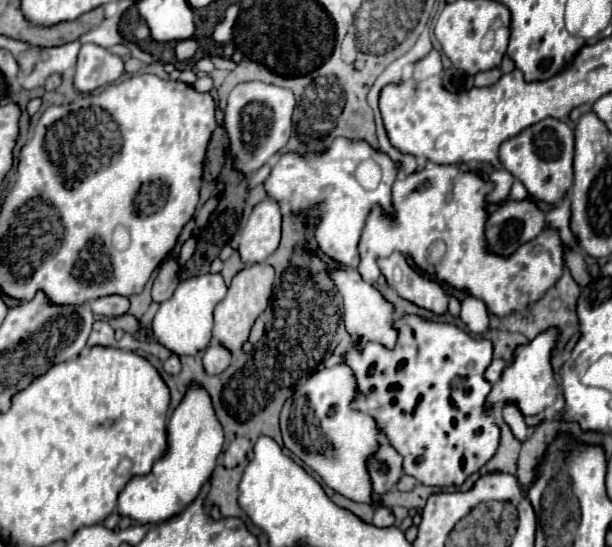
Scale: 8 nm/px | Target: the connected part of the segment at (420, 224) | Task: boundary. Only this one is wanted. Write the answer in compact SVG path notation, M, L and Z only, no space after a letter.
M430 164L420 172L402 176L392 186L392 204L396 214L388 218L378 206L366 220L360 238L360 266L362 280L374 284L380 278L376 258L390 256L392 252L410 254L418 266L426 260L428 248L442 240L446 254L440 270L434 272L438 280L448 282L458 290L468 290L472 296L486 302L496 316L506 316L528 304L534 304L564 270L564 246L556 230L544 228L538 238L520 246L510 258L486 254L484 224L486 224L486 194L492 190L490 182L484 182L472 172L460 174L456 166Z

